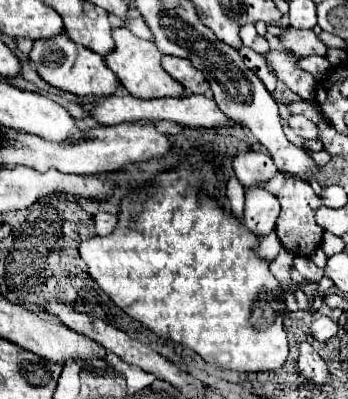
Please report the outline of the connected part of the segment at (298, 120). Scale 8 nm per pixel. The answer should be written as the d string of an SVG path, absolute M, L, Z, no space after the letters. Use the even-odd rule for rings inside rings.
M291 116L289 118L289 126L295 130L295 134L299 134L301 138L317 138L319 136L319 126L313 124L311 120L303 118L303 116Z

